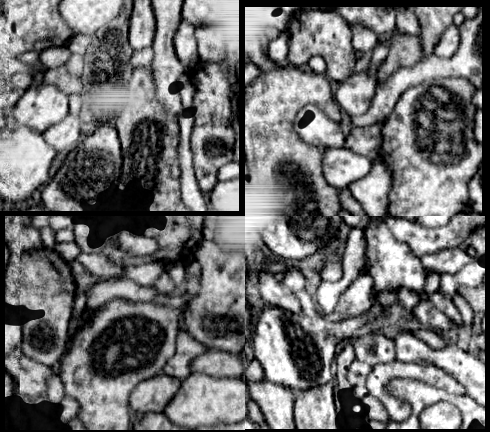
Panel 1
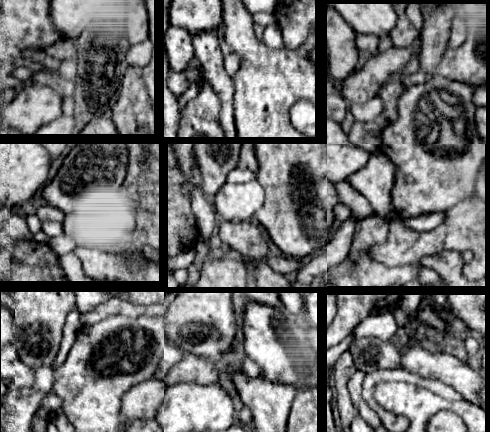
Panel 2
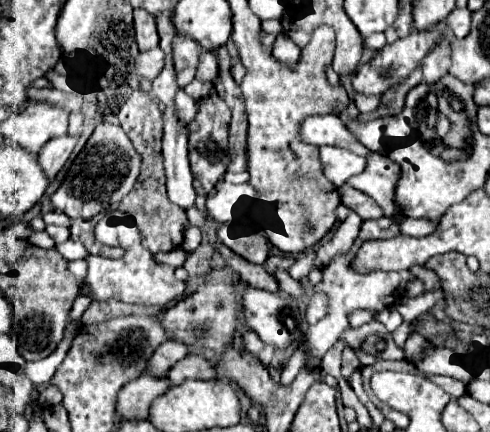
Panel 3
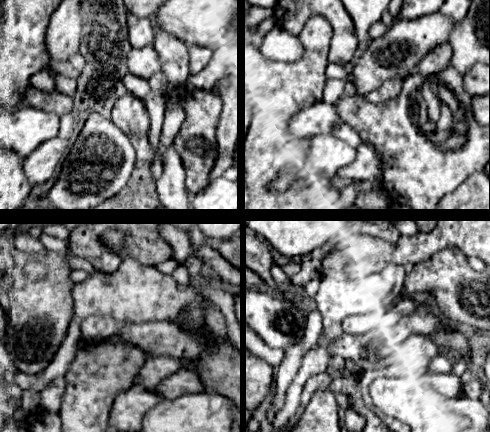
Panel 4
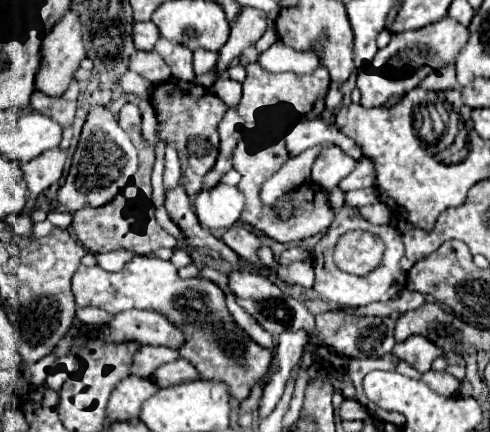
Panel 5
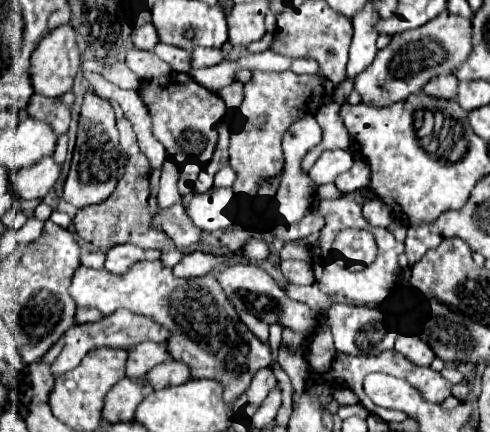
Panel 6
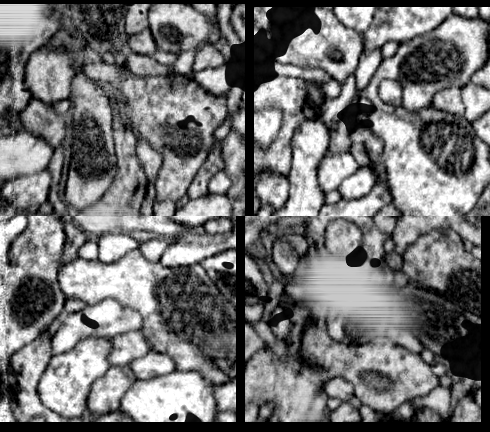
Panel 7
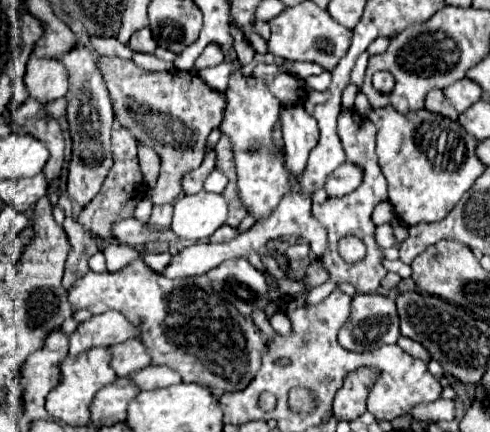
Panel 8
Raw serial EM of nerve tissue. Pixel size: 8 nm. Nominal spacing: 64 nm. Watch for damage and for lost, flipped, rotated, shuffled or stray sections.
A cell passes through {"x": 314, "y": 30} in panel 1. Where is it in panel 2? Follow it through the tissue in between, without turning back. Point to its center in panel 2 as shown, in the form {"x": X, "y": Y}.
{"x": 300, "y": 11}

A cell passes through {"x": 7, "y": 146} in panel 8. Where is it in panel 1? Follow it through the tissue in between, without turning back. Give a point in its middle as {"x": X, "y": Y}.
{"x": 43, "y": 106}

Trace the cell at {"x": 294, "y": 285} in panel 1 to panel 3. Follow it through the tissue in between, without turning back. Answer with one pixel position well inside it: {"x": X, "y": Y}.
{"x": 347, "y": 231}

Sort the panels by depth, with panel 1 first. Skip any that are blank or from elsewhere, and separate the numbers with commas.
1, 2, 3, 4, 5, 6, 7, 8

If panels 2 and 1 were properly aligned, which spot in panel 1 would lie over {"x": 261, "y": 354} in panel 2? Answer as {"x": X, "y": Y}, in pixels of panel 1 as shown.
{"x": 266, "y": 347}

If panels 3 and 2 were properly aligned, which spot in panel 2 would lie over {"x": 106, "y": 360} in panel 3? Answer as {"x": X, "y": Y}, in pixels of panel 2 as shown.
{"x": 106, "y": 363}

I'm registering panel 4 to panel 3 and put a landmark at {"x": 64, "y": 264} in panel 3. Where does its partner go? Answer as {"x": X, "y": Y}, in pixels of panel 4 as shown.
{"x": 61, "y": 276}

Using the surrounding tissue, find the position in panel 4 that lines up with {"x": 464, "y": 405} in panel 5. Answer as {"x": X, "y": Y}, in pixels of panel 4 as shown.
{"x": 461, "y": 406}

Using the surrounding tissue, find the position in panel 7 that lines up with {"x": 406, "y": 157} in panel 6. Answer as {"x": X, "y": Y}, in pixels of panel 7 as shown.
{"x": 414, "y": 163}

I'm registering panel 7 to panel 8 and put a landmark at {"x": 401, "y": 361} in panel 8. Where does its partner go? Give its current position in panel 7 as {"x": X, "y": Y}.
{"x": 392, "y": 351}

